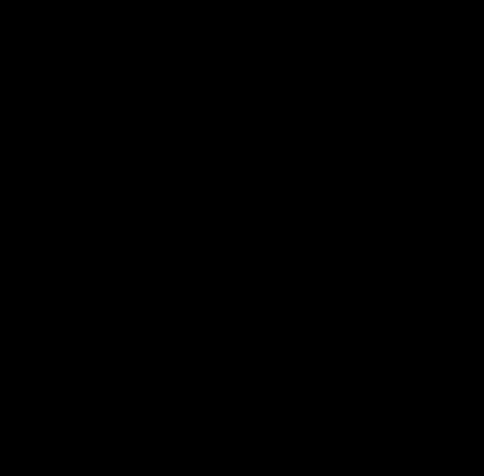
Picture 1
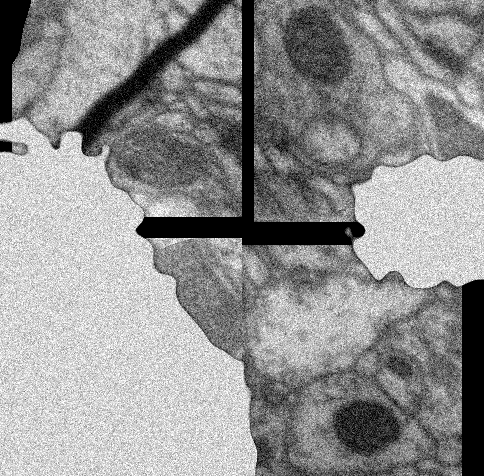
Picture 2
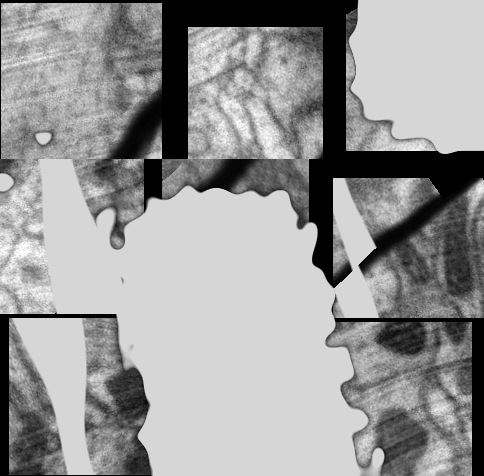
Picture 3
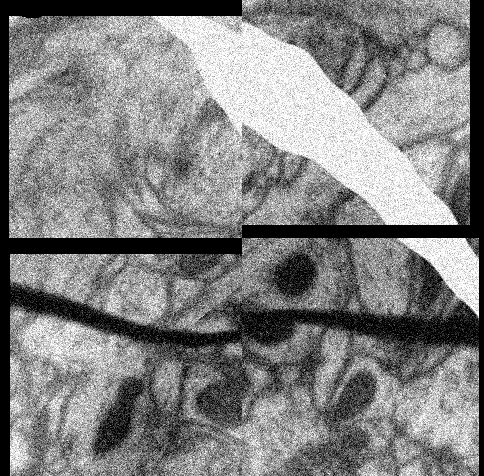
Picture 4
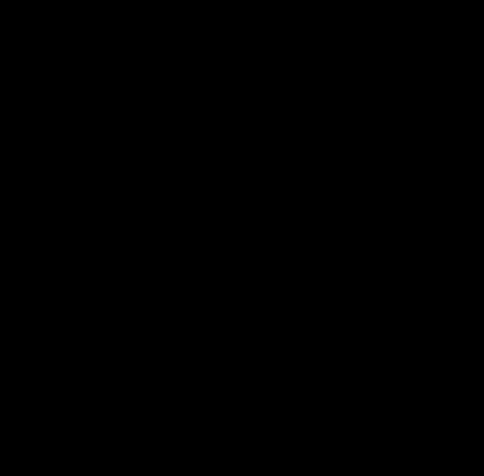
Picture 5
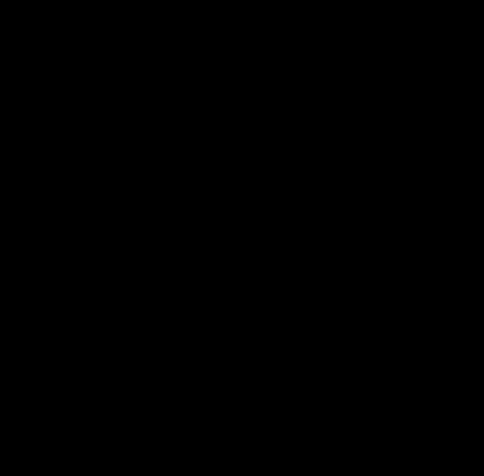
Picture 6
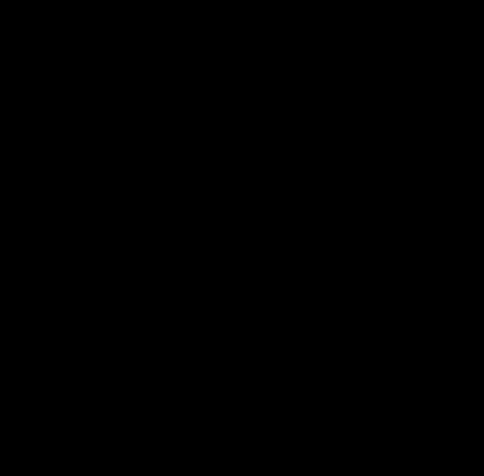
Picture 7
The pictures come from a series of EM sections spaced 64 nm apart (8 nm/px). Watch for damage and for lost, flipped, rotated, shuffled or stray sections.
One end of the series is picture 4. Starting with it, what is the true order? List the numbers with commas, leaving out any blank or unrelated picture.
4, 3, 2

